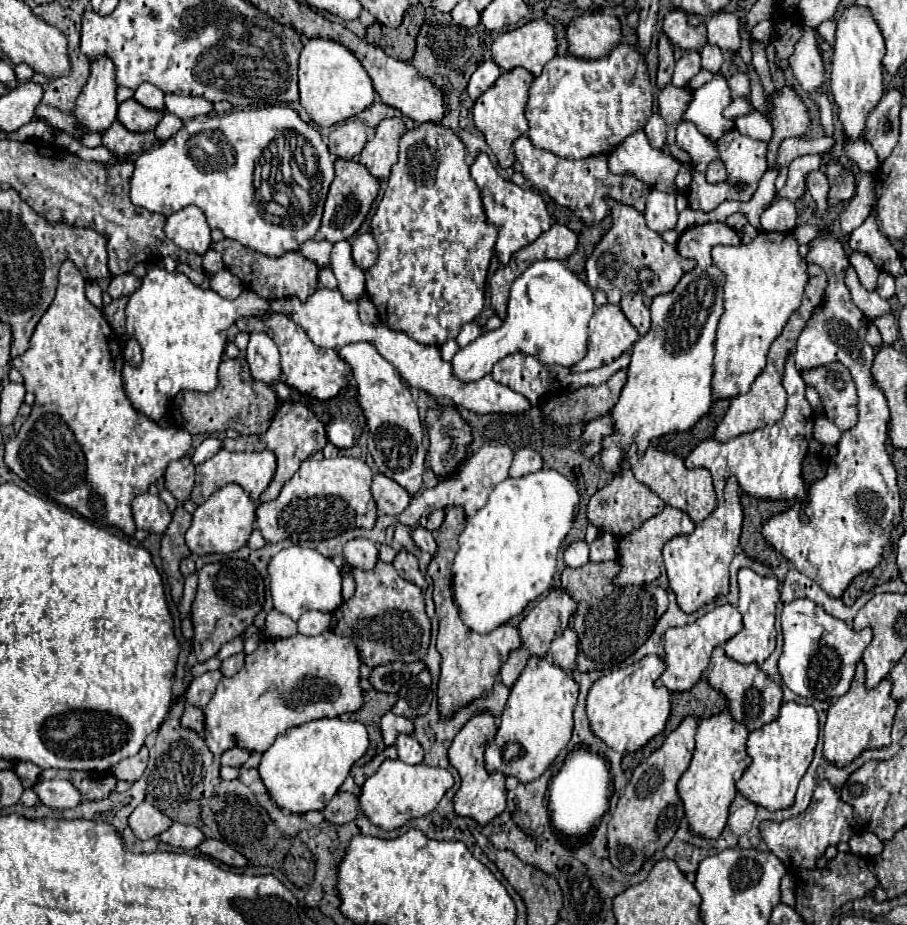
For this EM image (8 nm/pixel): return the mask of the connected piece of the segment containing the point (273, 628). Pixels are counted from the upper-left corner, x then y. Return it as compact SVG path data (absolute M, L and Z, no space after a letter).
M271 610L265 620L265 634L269 638L289 638L297 634L297 624L289 616Z

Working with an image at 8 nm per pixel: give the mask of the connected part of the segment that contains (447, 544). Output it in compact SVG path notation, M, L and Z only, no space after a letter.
M447 508L445 510L445 522L437 530L437 552L429 564L429 576L433 578L433 602L439 616L439 634L437 634L437 650L441 654L441 680L439 680L439 714L451 716L451 712L457 712L459 708L465 708L471 704L471 700L477 700L479 696L489 696L491 688L495 684L495 678L499 674L501 664L507 660L509 652L521 646L521 638L517 628L503 624L497 630L481 636L473 630L469 630L461 618L459 610L453 602L451 594L451 564L457 552L457 538L465 528L465 512L461 508Z

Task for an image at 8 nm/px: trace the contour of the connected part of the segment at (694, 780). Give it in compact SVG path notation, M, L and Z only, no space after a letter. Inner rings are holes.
M721 712L717 716L711 716L707 720L699 722L697 734L695 734L695 752L691 766L677 782L677 792L683 800L685 818L689 822L689 830L695 836L701 838L719 838L727 824L727 814L733 798L737 796L735 782L741 778L741 774L751 764L751 758L745 752L747 742L747 730L743 724L735 722L729 712Z

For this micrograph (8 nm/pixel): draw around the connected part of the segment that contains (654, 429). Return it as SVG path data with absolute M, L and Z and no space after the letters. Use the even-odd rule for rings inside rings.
M709 222L703 226L695 226L681 234L677 242L677 250L683 258L693 258L697 264L691 272L687 272L673 292L661 294L653 298L651 304L651 330L639 338L631 350L631 362L627 368L627 384L623 386L623 392L611 410L613 420L613 432L603 438L603 448L599 452L601 456L601 468L611 474L621 472L621 462L625 460L627 448L635 442L639 448L639 456L647 450L647 444L655 438L685 432L695 426L695 422L707 414L711 408L711 378L713 378L713 356L715 356L715 330L717 322L723 314L723 272L709 260L711 248L717 244L739 244L739 236L735 230L731 230L723 222Z

